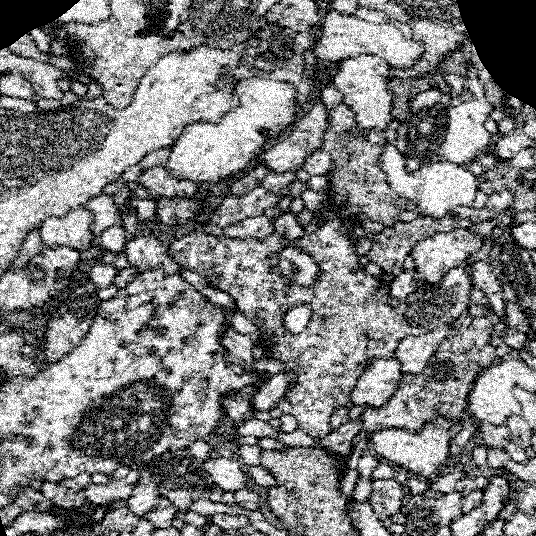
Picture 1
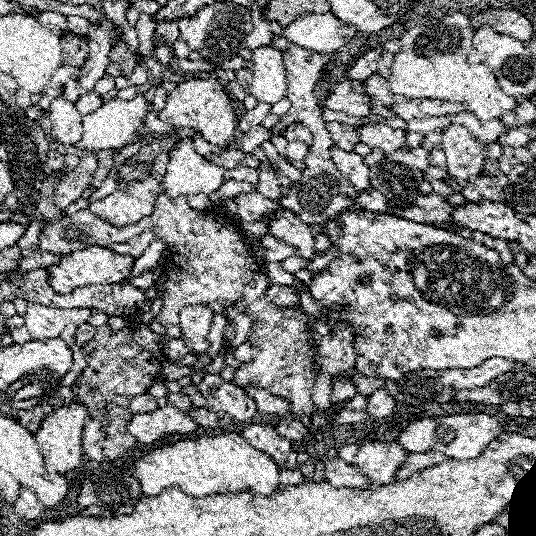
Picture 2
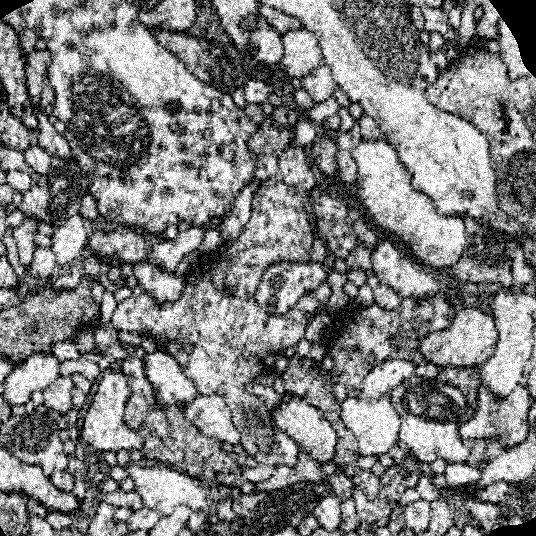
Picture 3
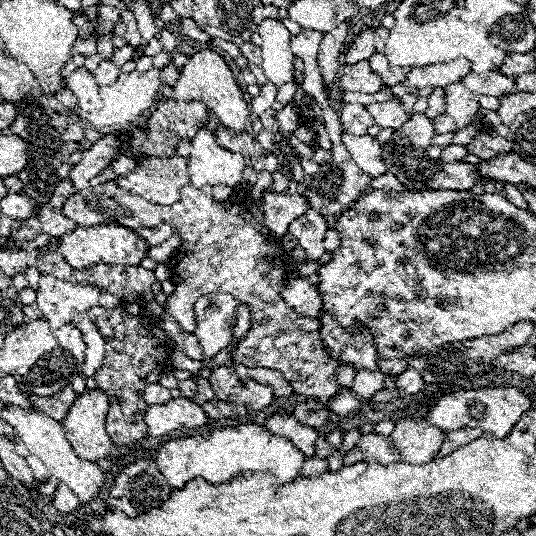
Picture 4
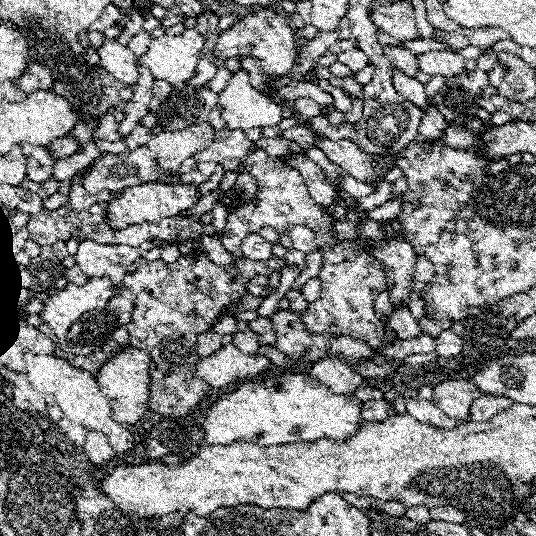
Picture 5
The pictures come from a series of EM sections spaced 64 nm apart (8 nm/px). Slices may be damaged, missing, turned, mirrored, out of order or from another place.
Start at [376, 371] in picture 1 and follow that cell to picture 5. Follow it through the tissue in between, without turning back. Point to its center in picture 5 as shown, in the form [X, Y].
[243, 108]

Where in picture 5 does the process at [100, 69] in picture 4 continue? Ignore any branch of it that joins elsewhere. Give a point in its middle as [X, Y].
[140, 42]

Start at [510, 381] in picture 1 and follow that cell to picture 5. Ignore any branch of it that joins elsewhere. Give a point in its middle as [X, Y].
[173, 60]

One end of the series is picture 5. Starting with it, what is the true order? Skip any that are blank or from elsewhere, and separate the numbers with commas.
5, 2, 4, 3, 1

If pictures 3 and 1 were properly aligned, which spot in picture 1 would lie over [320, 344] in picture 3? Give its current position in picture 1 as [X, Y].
[360, 233]

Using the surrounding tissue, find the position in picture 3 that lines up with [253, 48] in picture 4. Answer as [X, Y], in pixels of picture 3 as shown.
[48, 398]

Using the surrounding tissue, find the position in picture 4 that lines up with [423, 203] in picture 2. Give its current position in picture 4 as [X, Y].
[433, 169]

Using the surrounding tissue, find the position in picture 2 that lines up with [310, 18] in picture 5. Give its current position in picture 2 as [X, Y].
[253, 88]

